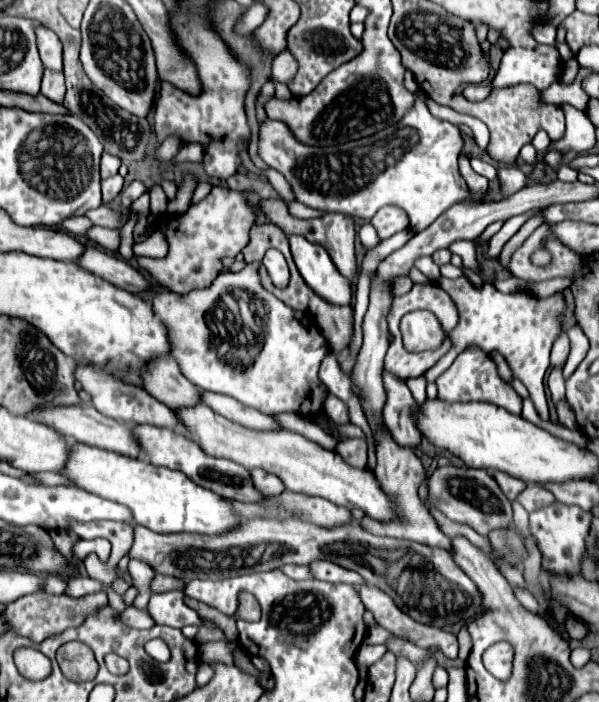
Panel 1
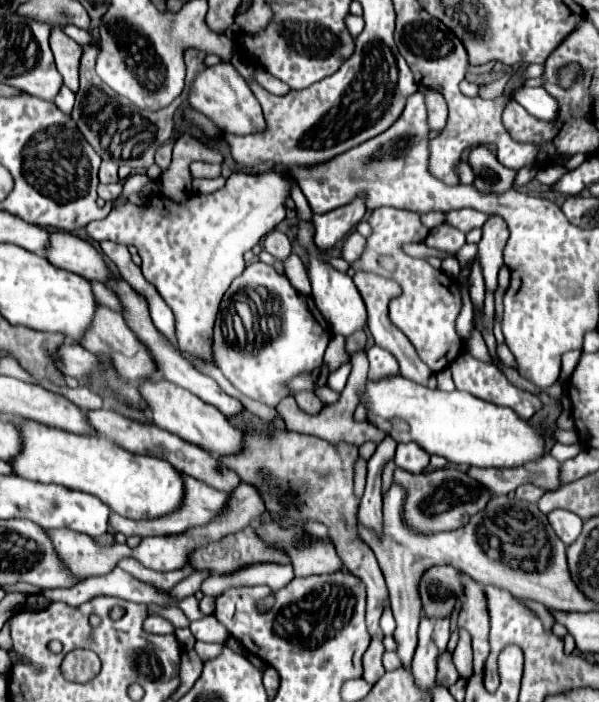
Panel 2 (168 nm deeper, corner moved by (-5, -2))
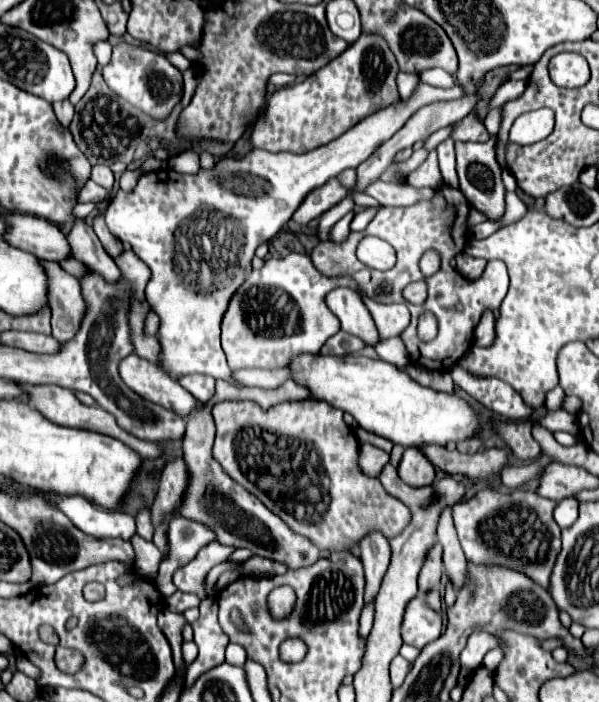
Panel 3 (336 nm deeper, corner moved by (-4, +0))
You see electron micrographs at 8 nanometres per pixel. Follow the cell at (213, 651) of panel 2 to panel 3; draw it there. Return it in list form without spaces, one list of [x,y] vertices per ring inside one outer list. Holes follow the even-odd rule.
[[[206,596],[206,600],[198,606],[200,616],[192,624],[194,642],[198,646],[198,658],[188,666],[188,686],[196,682],[198,676],[208,672],[210,668],[224,662],[224,650],[228,646],[228,636],[222,632],[218,624],[218,604],[214,596]]]

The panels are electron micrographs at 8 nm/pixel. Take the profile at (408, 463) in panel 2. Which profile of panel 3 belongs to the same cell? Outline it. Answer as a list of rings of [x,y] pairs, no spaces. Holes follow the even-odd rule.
[[[408,448],[402,456],[402,462],[398,466],[398,476],[412,488],[428,486],[434,482],[434,466],[430,460],[418,452],[416,448]]]

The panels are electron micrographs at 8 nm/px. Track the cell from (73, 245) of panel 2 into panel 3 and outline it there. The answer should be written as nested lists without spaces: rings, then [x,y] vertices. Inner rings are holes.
[[[4,214],[4,220],[12,220],[12,232],[8,232],[4,240],[14,248],[52,262],[60,262],[62,258],[70,256],[68,240],[56,224],[40,220],[38,216],[16,214]]]

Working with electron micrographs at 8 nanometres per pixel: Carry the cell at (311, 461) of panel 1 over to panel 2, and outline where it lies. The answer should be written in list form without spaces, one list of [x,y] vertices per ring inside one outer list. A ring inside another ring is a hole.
[[[159,380],[159,382],[145,382],[139,386],[141,394],[145,396],[145,402],[149,404],[151,412],[153,412],[153,422],[171,432],[177,434],[179,438],[201,446],[203,450],[215,454],[215,456],[237,456],[245,450],[245,438],[247,432],[233,426],[229,418],[225,418],[215,406],[203,402],[201,398],[197,398],[195,394],[191,394],[189,390],[175,386],[167,380]]]

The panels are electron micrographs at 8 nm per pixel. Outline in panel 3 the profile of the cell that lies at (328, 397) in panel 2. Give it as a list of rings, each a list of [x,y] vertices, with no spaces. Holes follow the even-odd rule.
[[[216,380],[216,396],[208,400],[208,404],[202,404],[188,416],[188,430],[186,438],[182,440],[182,452],[184,462],[188,466],[188,492],[184,494],[184,504],[180,504],[180,512],[176,516],[184,516],[196,522],[206,524],[216,532],[216,540],[226,546],[234,548],[248,548],[258,556],[278,560],[288,564],[288,568],[300,568],[306,564],[312,564],[320,558],[320,550],[304,536],[292,532],[278,516],[274,516],[256,496],[252,496],[246,488],[236,484],[214,460],[212,456],[212,442],[214,442],[214,420],[212,420],[212,406],[216,402],[226,400],[226,396],[240,396],[242,400],[256,400],[264,410],[270,406],[284,402],[284,400],[304,400],[310,396],[310,392],[300,392],[300,386],[292,380],[284,382],[282,386],[274,390],[264,388],[238,388],[228,384],[226,380]]]

